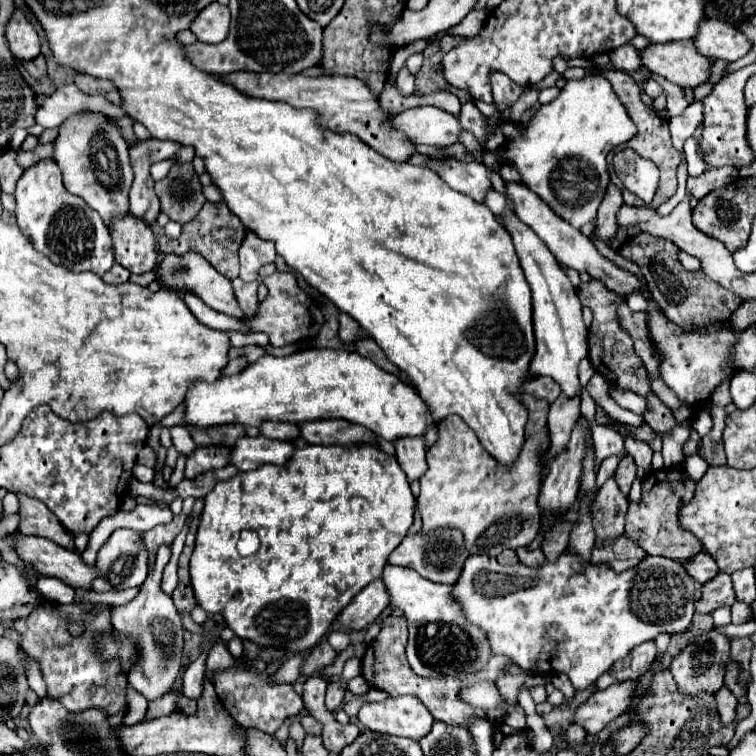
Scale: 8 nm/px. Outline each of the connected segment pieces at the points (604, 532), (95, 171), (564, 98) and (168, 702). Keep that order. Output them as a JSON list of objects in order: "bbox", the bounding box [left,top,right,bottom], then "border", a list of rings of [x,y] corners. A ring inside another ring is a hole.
[{"bbox":[592,475,628,545],"border":[[[614,475],[600,487],[592,501],[592,525],[596,531],[596,543],[602,545],[606,539],[614,539],[624,533],[624,517],[628,511],[628,499],[618,489]]]},{"bbox":[54,111,134,227],"border":[[[84,111],[64,121],[60,125],[60,135],[54,141],[54,159],[62,171],[64,187],[98,211],[106,227],[110,227],[114,217],[124,217],[128,213],[128,191],[134,179],[128,159],[128,145],[118,127],[114,127],[114,123],[102,113]],[[100,157],[106,159],[106,165],[100,163]]]},{"bbox":[508,73,638,229],"border":[[[588,73],[578,81],[568,81],[552,103],[540,107],[536,117],[522,129],[522,145],[518,147],[518,155],[508,155],[508,159],[520,171],[524,183],[544,203],[548,203],[556,215],[566,219],[572,227],[580,229],[584,223],[590,223],[596,217],[598,205],[604,199],[608,171],[606,155],[616,145],[630,141],[636,133],[638,129],[634,127],[634,121],[628,117],[624,105],[616,97],[610,81],[604,75]]]},{"bbox":[146,693,178,719],"border":[[[166,693],[164,697],[156,699],[154,703],[150,703],[150,707],[146,711],[146,719],[156,719],[156,717],[170,715],[174,711],[176,699],[178,699],[178,693]]]}]

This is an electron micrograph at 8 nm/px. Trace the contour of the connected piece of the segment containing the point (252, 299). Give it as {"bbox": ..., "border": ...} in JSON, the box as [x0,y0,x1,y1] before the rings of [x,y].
{"bbox":[232,279,260,319],"border":[[[234,279],[232,281],[232,287],[234,287],[234,293],[236,293],[236,299],[240,303],[240,309],[244,311],[244,315],[248,319],[252,319],[260,307],[260,301],[258,301],[258,295],[256,295],[256,287],[258,283],[252,281],[252,283],[244,283],[242,279]]]}

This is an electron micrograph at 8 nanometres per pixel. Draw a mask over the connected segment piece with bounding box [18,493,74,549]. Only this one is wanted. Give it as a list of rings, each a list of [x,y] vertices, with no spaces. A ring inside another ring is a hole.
[[[18,495],[20,499],[20,523],[18,523],[18,531],[24,535],[44,535],[46,539],[62,545],[62,547],[70,547],[74,549],[74,539],[68,535],[68,531],[64,531],[64,527],[58,523],[56,515],[52,515],[48,511],[48,507],[38,501],[38,499],[30,499],[28,495]]]

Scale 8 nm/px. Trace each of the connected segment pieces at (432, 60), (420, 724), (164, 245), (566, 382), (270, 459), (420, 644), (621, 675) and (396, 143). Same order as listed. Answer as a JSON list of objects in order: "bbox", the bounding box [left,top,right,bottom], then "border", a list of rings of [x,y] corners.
[{"bbox":[414,37,462,95],"border":[[[448,37],[448,39],[436,39],[424,49],[424,63],[422,69],[416,73],[416,89],[414,95],[428,95],[434,91],[442,91],[446,85],[440,59],[444,53],[448,53],[452,47],[462,43],[462,37]]]},{"bbox":[358,697,434,739],"border":[[[388,697],[382,703],[364,703],[358,721],[376,733],[422,739],[430,733],[434,717],[418,697]]]},{"bbox":[160,201,246,279],"border":[[[224,201],[204,203],[204,207],[196,215],[196,219],[192,219],[190,223],[184,223],[178,239],[170,239],[166,235],[160,237],[160,251],[162,253],[174,253],[174,255],[186,255],[190,251],[200,253],[206,261],[210,261],[214,265],[216,271],[220,271],[228,279],[234,279],[234,277],[238,277],[238,249],[240,249],[244,237],[246,237],[246,229],[228,211]]]},{"bbox":[486,191,588,395],"border":[[[490,191],[486,195],[486,207],[494,215],[502,215],[520,259],[520,267],[526,275],[526,281],[532,289],[532,307],[534,307],[534,337],[536,351],[530,361],[530,373],[534,377],[546,375],[552,377],[566,395],[576,395],[582,387],[578,381],[578,363],[588,357],[588,329],[582,321],[582,305],[576,293],[576,287],[570,283],[566,273],[560,269],[560,263],[548,251],[548,247],[538,239],[538,235],[526,227],[512,211],[504,207],[504,195],[498,191]]]},{"bbox":[232,437,294,471],"border":[[[242,437],[232,449],[232,465],[240,471],[258,469],[260,465],[272,463],[282,465],[294,455],[292,441],[278,441],[266,437]]]},{"bbox":[384,565,492,677],"border":[[[386,565],[384,585],[390,593],[390,605],[402,609],[408,621],[410,639],[414,641],[414,657],[408,657],[412,671],[420,677],[446,677],[460,673],[476,673],[486,667],[492,651],[486,633],[474,627],[462,615],[460,603],[452,595],[452,585],[440,585],[420,577],[414,569]]]},{"bbox":[596,641,656,689],"border":[[[648,641],[648,643],[642,643],[642,645],[634,647],[626,659],[614,663],[614,667],[610,667],[610,671],[606,671],[596,681],[596,689],[606,689],[614,683],[622,683],[622,681],[628,681],[628,679],[642,677],[650,669],[654,659],[656,659],[654,641]]]},{"bbox":[222,73,416,163],"border":[[[232,73],[222,77],[226,83],[232,83],[236,89],[250,97],[264,97],[270,101],[284,101],[298,109],[316,109],[320,115],[320,123],[338,133],[358,135],[366,145],[370,145],[380,155],[406,163],[416,153],[416,143],[402,135],[402,131],[392,129],[392,113],[386,113],[380,107],[380,99],[354,77],[340,75],[286,75],[286,73]]]}]

